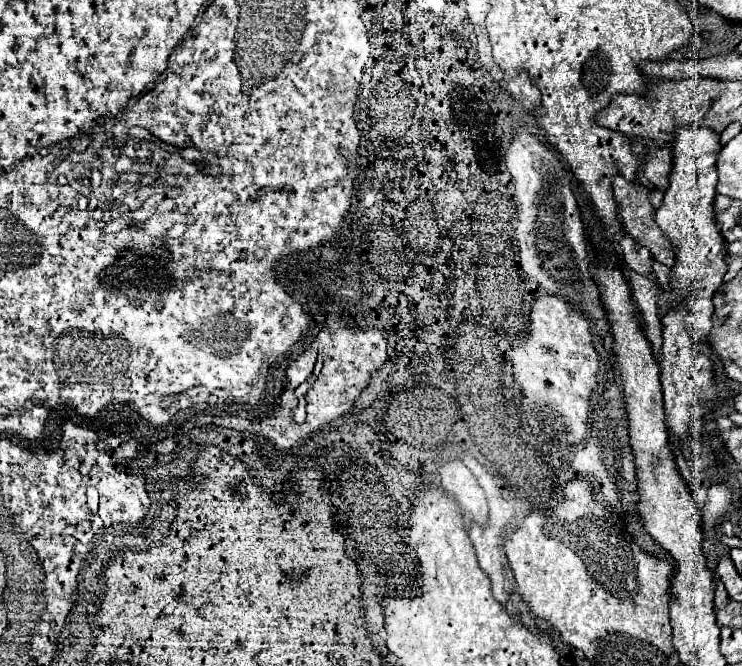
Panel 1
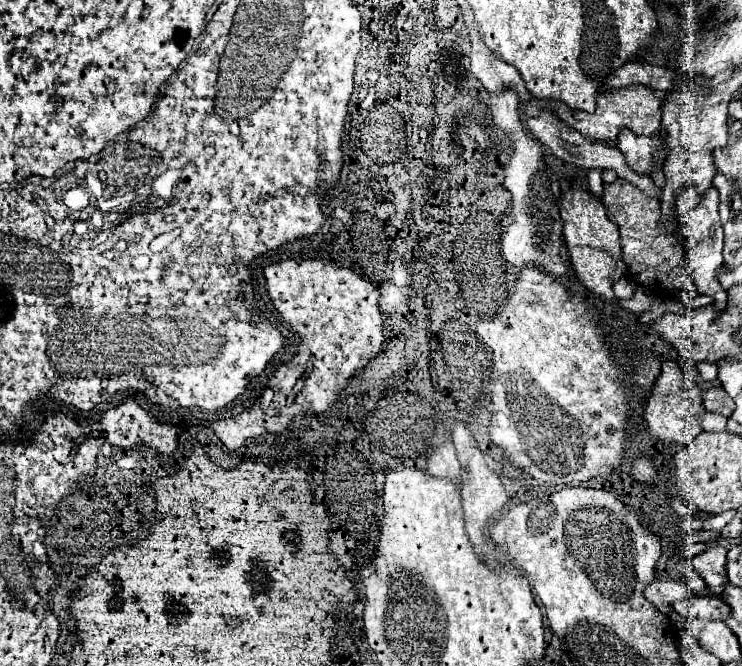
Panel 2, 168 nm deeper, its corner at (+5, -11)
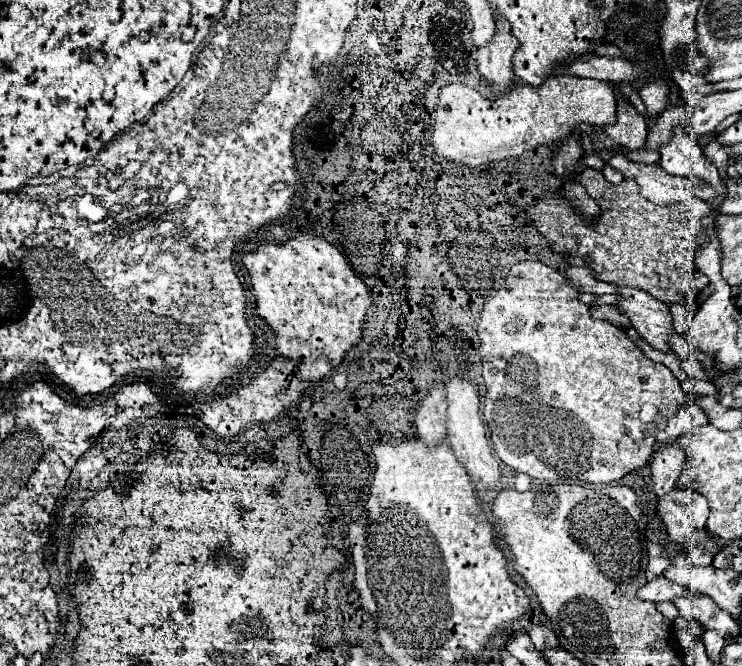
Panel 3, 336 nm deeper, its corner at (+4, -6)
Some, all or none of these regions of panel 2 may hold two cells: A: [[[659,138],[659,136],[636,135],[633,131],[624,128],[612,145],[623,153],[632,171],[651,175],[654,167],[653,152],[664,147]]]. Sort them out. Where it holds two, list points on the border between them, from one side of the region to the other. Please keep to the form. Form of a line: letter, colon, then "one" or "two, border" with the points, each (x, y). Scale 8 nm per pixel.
A: one

